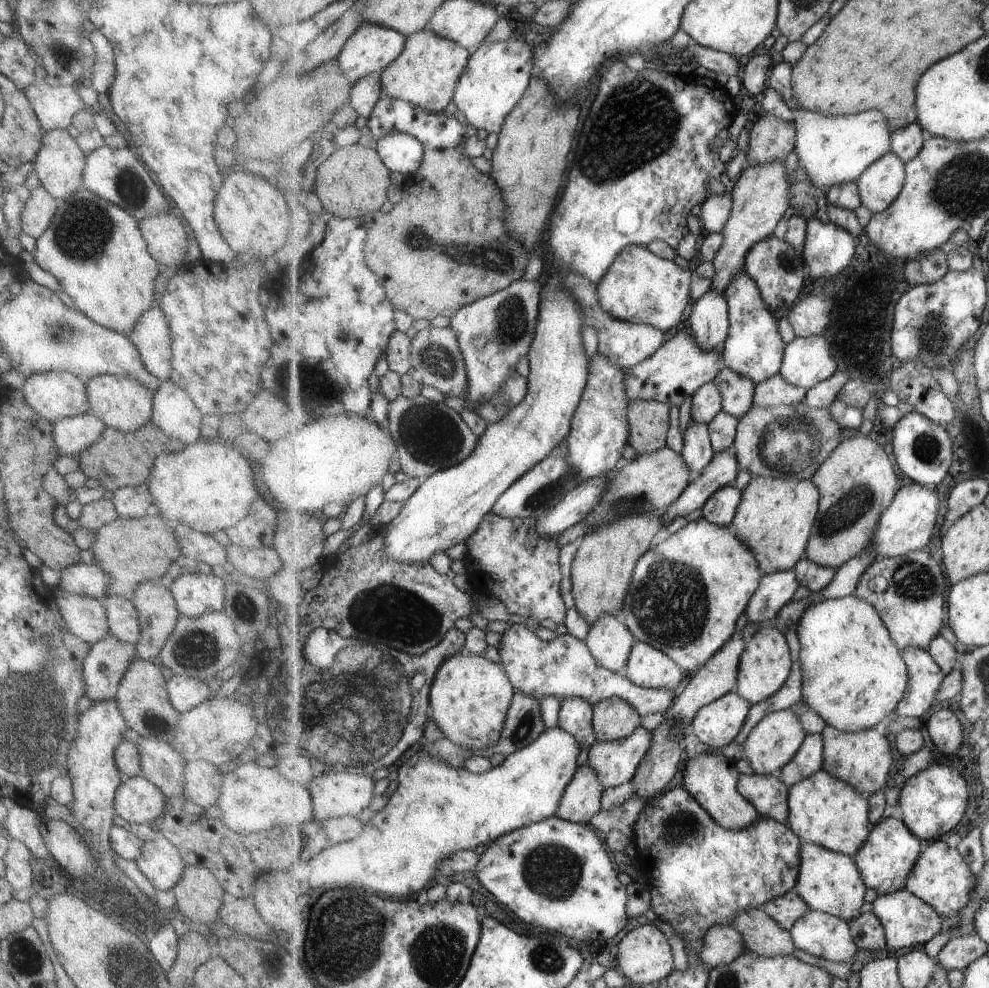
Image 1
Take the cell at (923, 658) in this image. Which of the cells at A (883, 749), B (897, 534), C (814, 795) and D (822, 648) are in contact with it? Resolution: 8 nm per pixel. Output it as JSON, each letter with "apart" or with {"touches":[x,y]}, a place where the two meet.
{"A":"apart","B":"apart","C":"apart","D":{"touches":[908,680]}}

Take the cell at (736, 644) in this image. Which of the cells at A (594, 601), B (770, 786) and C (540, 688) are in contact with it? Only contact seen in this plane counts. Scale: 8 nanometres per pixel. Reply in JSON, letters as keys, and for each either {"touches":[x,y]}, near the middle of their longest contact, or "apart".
{"A":"apart","B":"apart","C":{"touches":[673,702]}}

